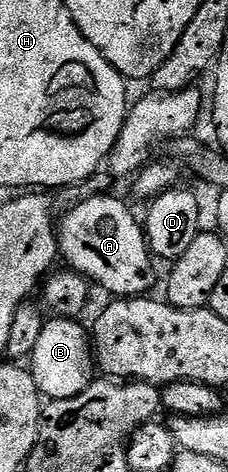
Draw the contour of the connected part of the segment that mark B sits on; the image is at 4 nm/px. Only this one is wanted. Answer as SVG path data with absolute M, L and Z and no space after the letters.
M54 317L41 329L39 343L28 360L28 369L40 395L49 400L74 399L90 387L96 375L93 346L89 332L70 317Z

